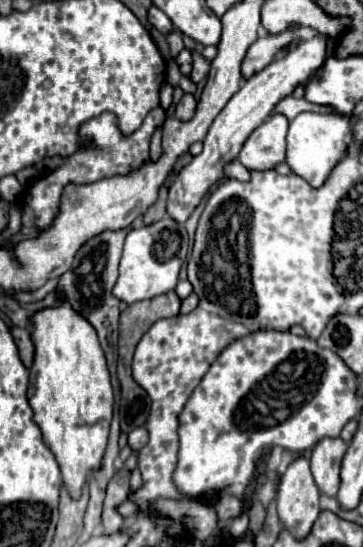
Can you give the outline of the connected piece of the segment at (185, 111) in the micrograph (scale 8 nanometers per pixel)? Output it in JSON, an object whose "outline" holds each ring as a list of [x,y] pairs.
{"outline":[[[186,93],[186,95],[180,99],[180,103],[176,105],[174,117],[180,119],[180,121],[190,121],[190,119],[194,117],[194,111],[196,111],[196,97]]]}

